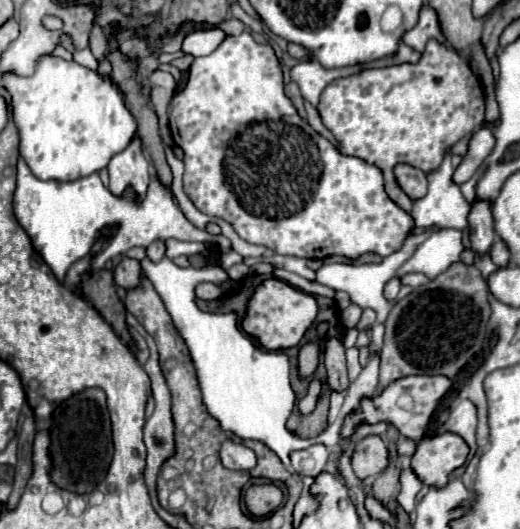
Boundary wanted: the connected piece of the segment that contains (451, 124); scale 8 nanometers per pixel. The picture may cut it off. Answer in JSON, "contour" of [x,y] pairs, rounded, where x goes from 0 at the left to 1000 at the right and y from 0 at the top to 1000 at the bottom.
{"contour":[[[823,78],[812,112],[800,123],[777,119],[738,130],[704,130],[688,142],[638,153],[615,180],[612,210],[619,229],[654,267],[662,293],[685,293],[738,323],[740,361],[754,380],[783,403],[790,403],[792,380],[763,348],[756,319],[762,308],[785,308],[815,327],[846,316],[858,282],[865,282],[892,255],[915,248],[931,229],[931,172],[912,146],[900,112],[869,89],[854,89],[842,78]]]}

